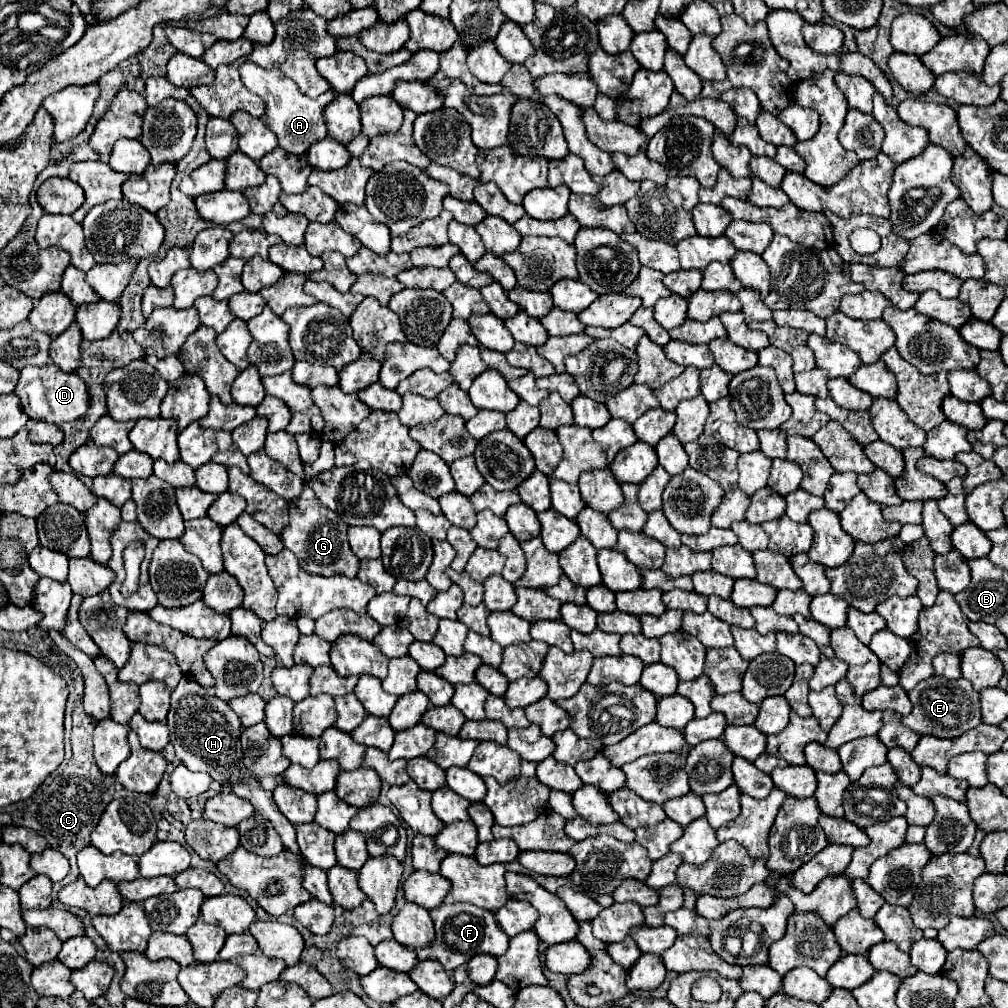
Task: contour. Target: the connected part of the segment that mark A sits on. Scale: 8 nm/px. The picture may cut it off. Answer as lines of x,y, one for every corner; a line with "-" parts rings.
244,62
240,66
240,76
244,86
264,100
266,114
262,116
262,122
278,136
280,148
288,150
290,154
306,154
314,142
326,138
326,124
322,112
336,98
332,90
320,94
318,98
308,98
298,90
298,86
290,78
286,78
280,72
280,68
274,66
272,70
264,70
252,62

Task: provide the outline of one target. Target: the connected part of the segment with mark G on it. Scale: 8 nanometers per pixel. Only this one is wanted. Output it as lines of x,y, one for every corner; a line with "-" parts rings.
306,484
300,496
288,502
288,508
290,508
290,524
282,530
280,538
284,546
294,552
300,566
320,576
336,576
336,574
344,574
348,578
356,576
360,560
350,550
348,536
346,536
348,524
344,524
338,514
332,514
332,510
322,506
314,490

